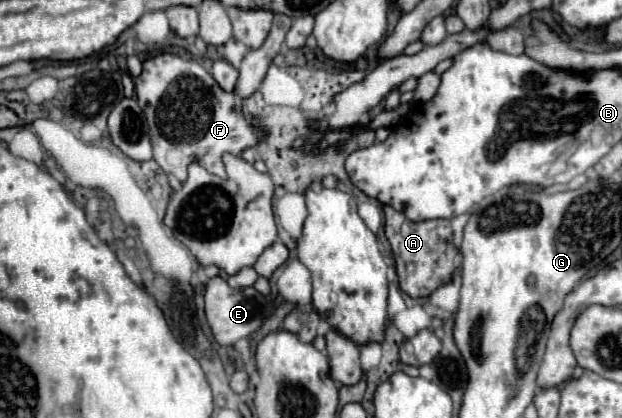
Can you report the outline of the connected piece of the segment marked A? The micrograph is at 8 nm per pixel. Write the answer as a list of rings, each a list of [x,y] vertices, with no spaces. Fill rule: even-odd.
[[[385,207],[385,235],[395,257],[395,269],[399,277],[399,287],[413,299],[429,297],[447,277],[453,275],[455,265],[455,245],[451,235],[451,225],[447,219],[429,221],[409,221],[403,213],[393,207]]]

